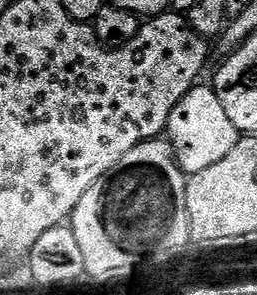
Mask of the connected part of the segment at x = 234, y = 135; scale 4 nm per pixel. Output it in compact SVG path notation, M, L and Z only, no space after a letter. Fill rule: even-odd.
M196 85L191 88L181 101L169 113L165 138L171 144L175 160L184 175L190 177L197 173L209 169L212 165L217 165L217 161L222 161L233 153L233 145L237 145L241 138L241 133L229 121L225 109L221 105L221 97L217 97L214 86Z

